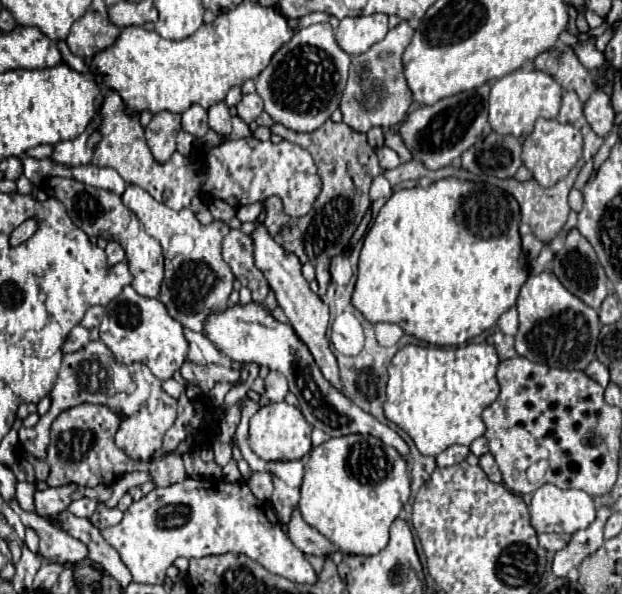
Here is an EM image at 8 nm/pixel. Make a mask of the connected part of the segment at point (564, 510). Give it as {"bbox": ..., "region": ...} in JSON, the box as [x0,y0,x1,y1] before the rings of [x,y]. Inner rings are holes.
{"bbox":[522,484,596,534],"region":[[[544,484],[536,492],[522,494],[530,512],[530,524],[532,528],[542,534],[542,532],[568,532],[574,534],[578,530],[588,528],[594,518],[596,518],[596,508],[592,502],[592,496],[588,496],[582,490],[562,490],[554,484]]]}

